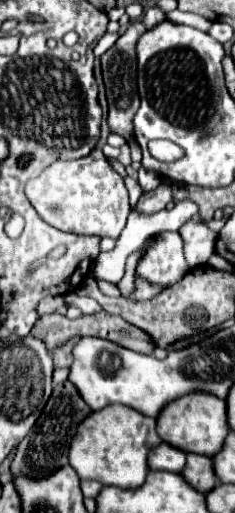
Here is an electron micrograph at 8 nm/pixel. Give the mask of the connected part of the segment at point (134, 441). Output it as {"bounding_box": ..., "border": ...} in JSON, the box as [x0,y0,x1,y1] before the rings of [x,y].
{"bounding_box":[68,404,160,488],"border":[[[108,404],[80,422],[76,436],[70,442],[68,462],[82,480],[98,480],[100,484],[118,488],[138,488],[148,474],[146,456],[150,448],[160,442],[154,418],[148,418],[124,404]]]}

